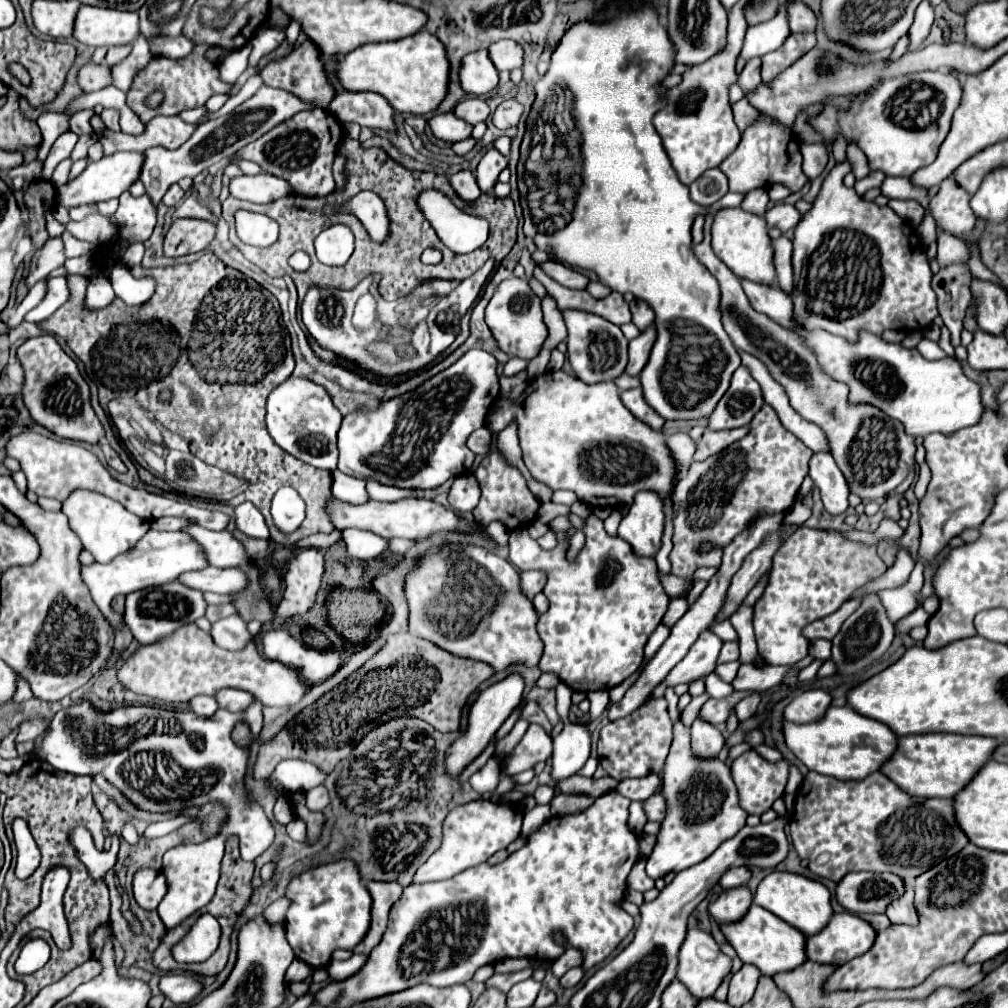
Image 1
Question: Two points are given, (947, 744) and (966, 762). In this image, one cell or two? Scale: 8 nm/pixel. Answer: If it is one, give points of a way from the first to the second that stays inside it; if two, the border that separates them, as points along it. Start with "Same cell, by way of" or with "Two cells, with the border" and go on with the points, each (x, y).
Same cell, by way of (952, 757)

